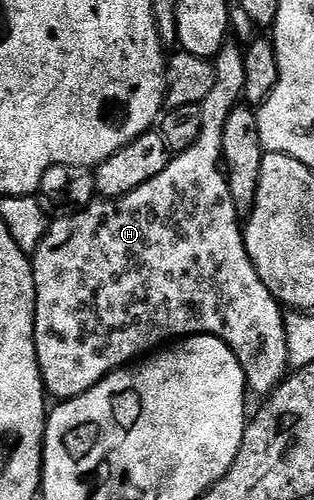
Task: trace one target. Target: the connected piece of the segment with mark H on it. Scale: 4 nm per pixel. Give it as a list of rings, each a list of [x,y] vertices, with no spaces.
[[[227,45],[217,54],[213,68],[215,69],[215,86],[199,105],[201,108],[199,141],[195,141],[195,145],[191,145],[191,149],[174,154],[170,158],[167,169],[163,169],[163,173],[159,173],[159,177],[151,177],[151,181],[147,181],[147,185],[139,185],[139,189],[127,193],[116,202],[94,201],[87,207],[69,213],[73,215],[65,215],[62,219],[55,220],[54,223],[52,220],[46,226],[45,236],[39,241],[36,251],[32,252],[31,262],[35,277],[35,293],[37,294],[37,312],[35,313],[37,360],[41,366],[41,380],[45,383],[45,390],[52,398],[54,395],[54,400],[64,401],[79,397],[90,391],[95,385],[99,385],[99,381],[106,379],[113,371],[130,366],[134,361],[156,352],[158,348],[170,341],[180,341],[191,335],[214,335],[222,339],[231,349],[231,353],[235,353],[235,357],[243,369],[246,388],[252,394],[254,391],[255,394],[261,395],[260,397],[272,395],[273,390],[279,385],[277,371],[288,372],[290,370],[283,308],[267,289],[267,285],[263,285],[263,281],[247,253],[243,227],[239,222],[235,205],[231,201],[229,183],[225,179],[222,167],[223,125],[227,125],[227,117],[231,117],[231,113],[242,102],[245,94],[245,57],[242,48],[237,45]]]

